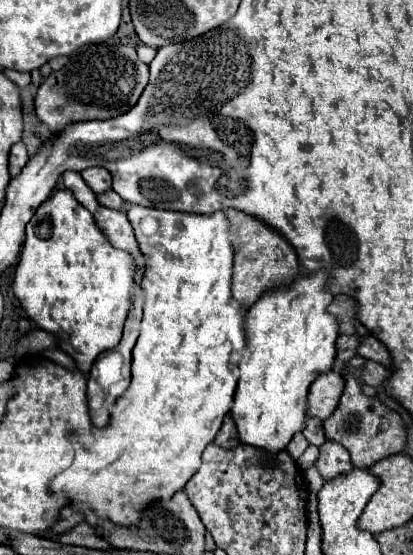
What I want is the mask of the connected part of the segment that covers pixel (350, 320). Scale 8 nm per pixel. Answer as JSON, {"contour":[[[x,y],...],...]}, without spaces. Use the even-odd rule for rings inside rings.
{"contour":[[[334,295],[334,301],[328,307],[328,313],[336,317],[338,331],[344,335],[354,335],[356,321],[356,301],[348,295]]]}

